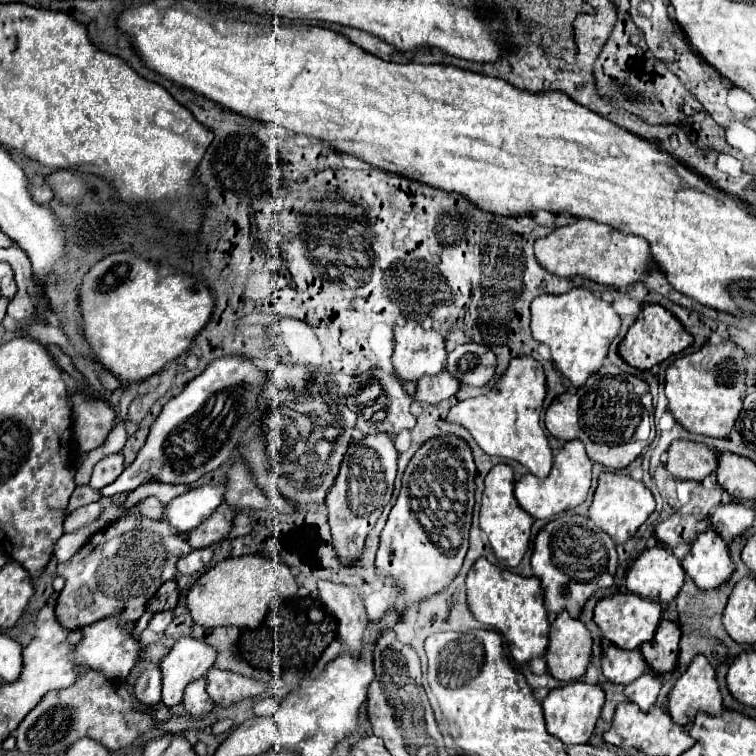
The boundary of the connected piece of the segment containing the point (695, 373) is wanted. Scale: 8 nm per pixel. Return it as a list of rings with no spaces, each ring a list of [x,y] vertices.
[[[732,342],[704,346],[700,352],[678,358],[666,370],[668,410],[680,426],[692,434],[726,438],[742,410],[742,392],[746,380],[746,354]]]

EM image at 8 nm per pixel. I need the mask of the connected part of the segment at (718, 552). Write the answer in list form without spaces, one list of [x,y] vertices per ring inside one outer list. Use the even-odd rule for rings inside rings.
[[[712,528],[698,534],[690,552],[682,560],[682,568],[700,590],[718,588],[734,572],[726,544],[712,532]]]

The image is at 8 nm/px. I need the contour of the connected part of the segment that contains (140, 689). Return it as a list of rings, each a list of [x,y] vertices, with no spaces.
[[[150,664],[146,666],[146,670],[142,670],[142,674],[138,676],[138,680],[134,682],[134,694],[138,698],[138,702],[146,704],[146,706],[154,706],[160,702],[160,666],[158,664]]]

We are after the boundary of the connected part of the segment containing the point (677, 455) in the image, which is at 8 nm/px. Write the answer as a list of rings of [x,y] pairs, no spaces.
[[[676,440],[668,450],[668,472],[676,480],[704,480],[708,474],[716,472],[718,456],[714,450],[698,442]]]

